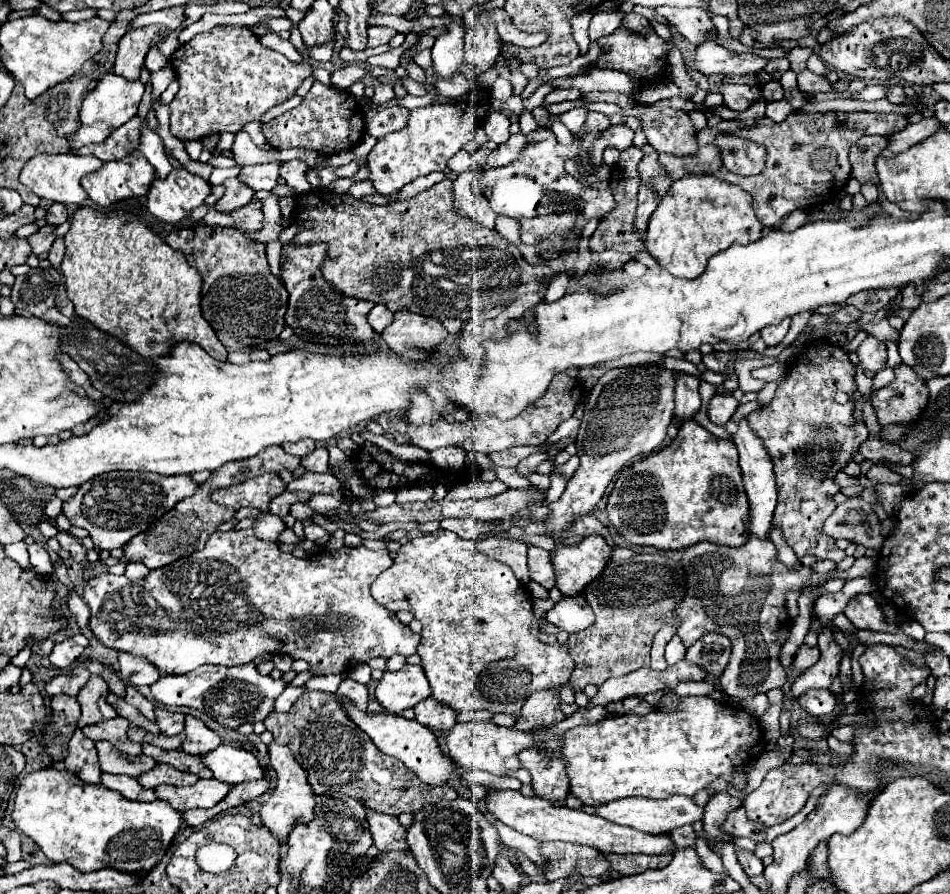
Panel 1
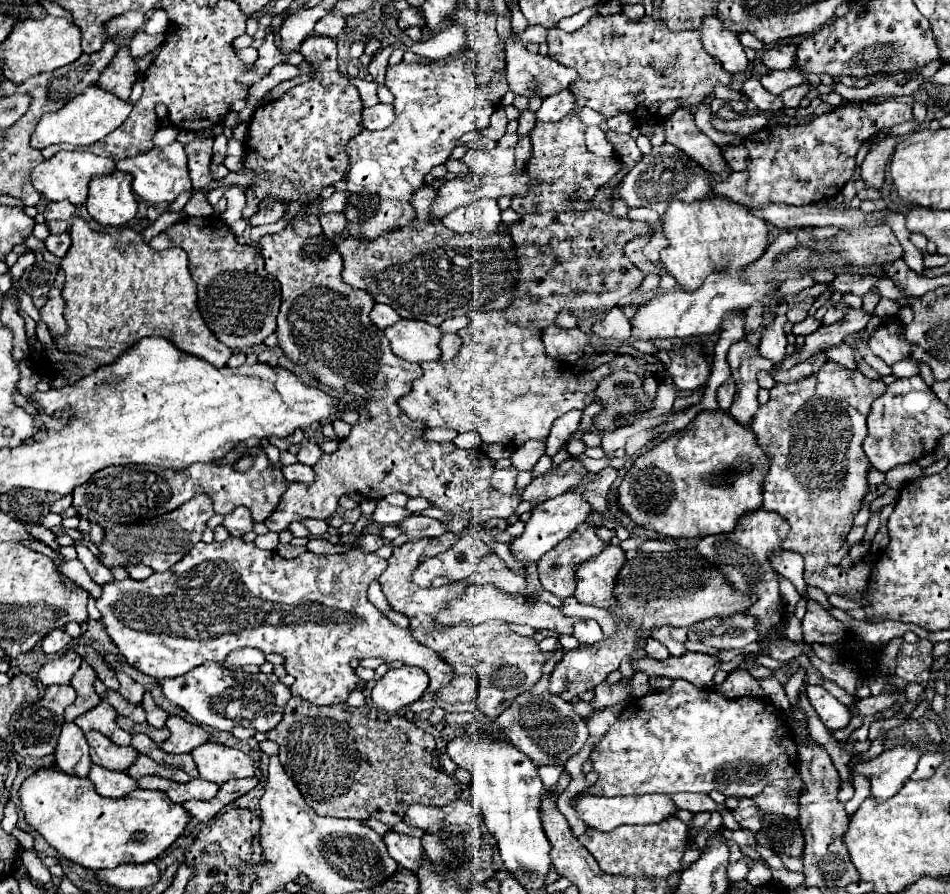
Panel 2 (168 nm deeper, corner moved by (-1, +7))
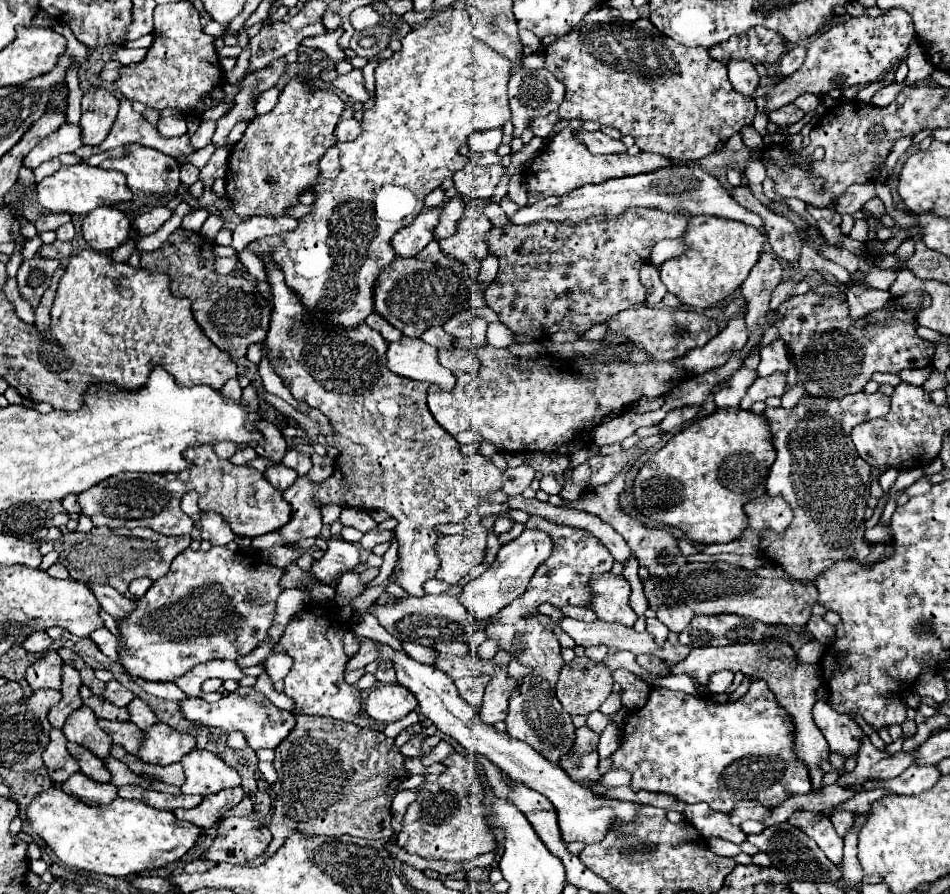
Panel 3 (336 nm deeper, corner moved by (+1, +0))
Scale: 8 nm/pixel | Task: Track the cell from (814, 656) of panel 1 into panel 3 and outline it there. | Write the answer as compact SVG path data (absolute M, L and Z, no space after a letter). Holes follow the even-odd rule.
M834 813L834 819L832 819L832 825L834 825L834 829L836 829L836 833L840 835L840 837L844 837L848 831L850 831L850 827L854 825L854 817L850 815L850 813Z

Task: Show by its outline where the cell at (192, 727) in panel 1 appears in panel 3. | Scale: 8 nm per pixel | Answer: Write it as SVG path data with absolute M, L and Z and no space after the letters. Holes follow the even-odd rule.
M154 723L150 729L144 731L144 743L140 745L136 757L144 763L154 765L170 765L180 761L186 753L190 753L196 747L196 741L172 729L164 723Z

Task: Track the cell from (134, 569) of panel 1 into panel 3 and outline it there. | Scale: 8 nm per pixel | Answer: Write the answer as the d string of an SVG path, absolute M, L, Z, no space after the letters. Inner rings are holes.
M134 579L130 583L130 593L134 593L136 597L142 597L150 587L152 587L152 581L150 579Z

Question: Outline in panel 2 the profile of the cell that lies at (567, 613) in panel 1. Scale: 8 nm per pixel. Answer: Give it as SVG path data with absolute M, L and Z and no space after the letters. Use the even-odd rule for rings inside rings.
M578 620L572 628L574 628L572 636L580 644L594 644L596 640L602 638L602 628L598 626L596 620Z

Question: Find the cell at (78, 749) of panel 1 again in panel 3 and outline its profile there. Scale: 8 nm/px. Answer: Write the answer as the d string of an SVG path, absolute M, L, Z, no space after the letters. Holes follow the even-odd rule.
M60 729L50 731L50 743L42 751L42 761L46 759L46 769L54 785L64 783L72 773L78 771L78 761L66 751L66 737Z

